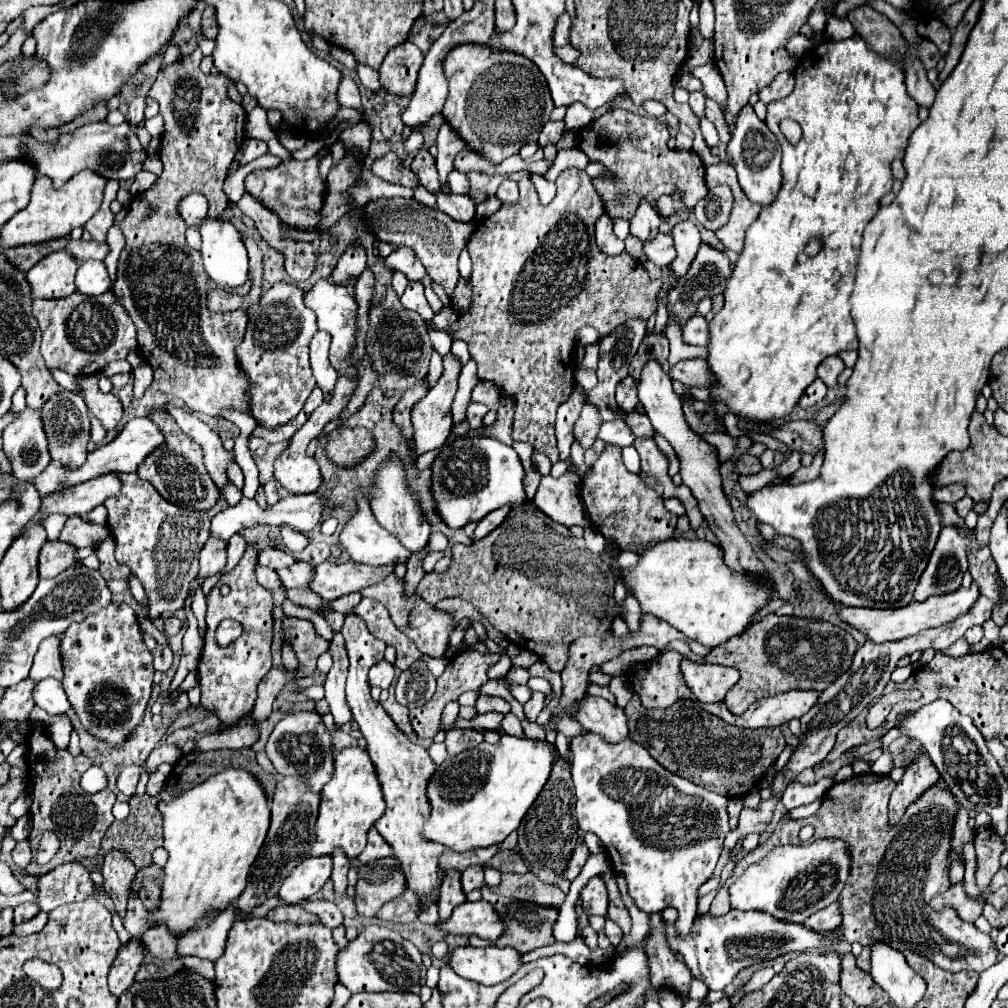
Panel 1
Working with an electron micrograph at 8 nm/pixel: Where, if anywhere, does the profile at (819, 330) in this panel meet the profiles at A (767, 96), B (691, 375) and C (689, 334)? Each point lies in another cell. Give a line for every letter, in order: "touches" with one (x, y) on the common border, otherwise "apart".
A: touches (786, 95)
B: touches (709, 372)
C: touches (709, 334)

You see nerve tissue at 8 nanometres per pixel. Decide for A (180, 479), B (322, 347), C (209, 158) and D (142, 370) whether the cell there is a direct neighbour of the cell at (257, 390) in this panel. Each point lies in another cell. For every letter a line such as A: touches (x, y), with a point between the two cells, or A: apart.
A: apart
B: touches (309, 360)
C: touches (238, 362)
D: apart

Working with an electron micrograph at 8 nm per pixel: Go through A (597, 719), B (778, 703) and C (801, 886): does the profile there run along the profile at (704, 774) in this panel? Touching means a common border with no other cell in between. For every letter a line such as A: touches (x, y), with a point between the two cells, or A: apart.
A: touches (627, 722)
B: touches (733, 724)
C: apart

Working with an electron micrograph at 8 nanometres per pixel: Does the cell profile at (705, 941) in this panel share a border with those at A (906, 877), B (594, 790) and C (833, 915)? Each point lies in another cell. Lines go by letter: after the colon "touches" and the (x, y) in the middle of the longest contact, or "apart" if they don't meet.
A: touches (718, 915)
B: touches (688, 933)
C: touches (816, 931)

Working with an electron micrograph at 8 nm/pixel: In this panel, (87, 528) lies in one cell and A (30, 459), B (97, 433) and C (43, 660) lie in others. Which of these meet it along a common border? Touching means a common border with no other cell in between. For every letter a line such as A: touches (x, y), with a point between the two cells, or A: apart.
A: apart
B: apart
C: apart

